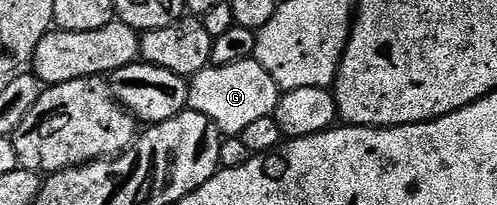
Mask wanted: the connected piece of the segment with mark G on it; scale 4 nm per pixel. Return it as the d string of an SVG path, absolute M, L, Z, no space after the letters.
M255 59L234 62L230 66L209 66L188 80L188 108L206 114L214 126L225 136L238 136L246 126L258 118L276 115L282 90L274 78Z

